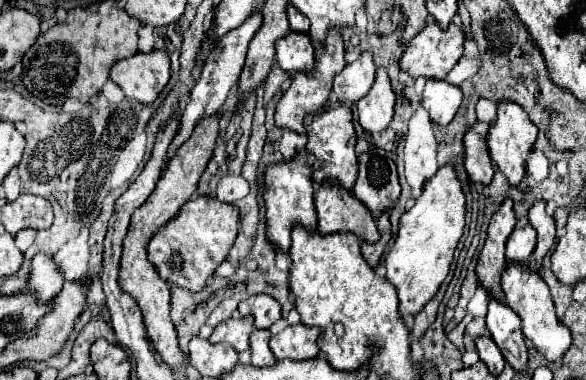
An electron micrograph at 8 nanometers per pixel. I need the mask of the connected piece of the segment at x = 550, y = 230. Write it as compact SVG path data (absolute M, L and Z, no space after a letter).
M535 201L529 209L529 223L537 229L537 247L529 257L529 269L539 271L545 253L555 241L555 217L545 211L545 201Z

